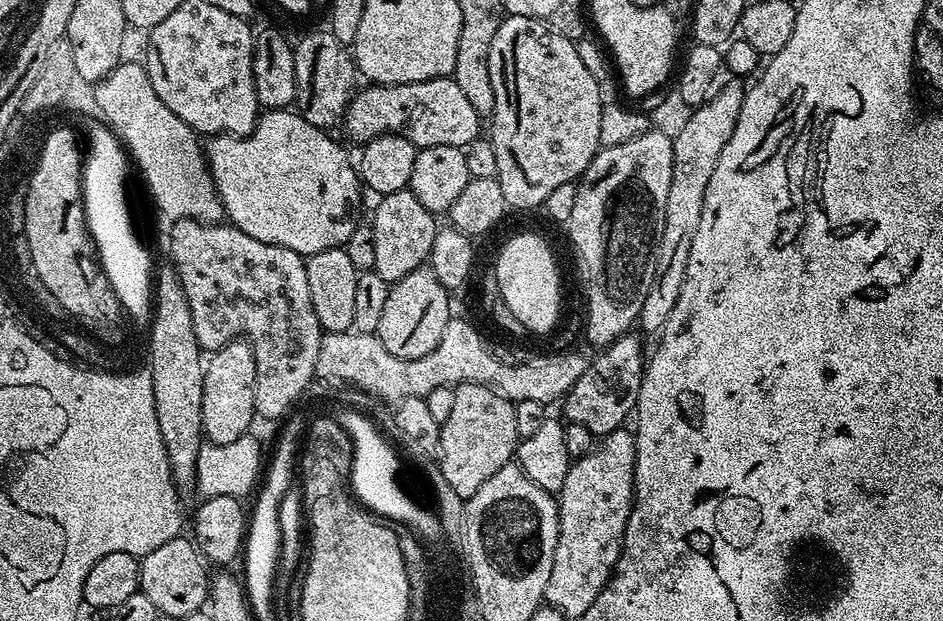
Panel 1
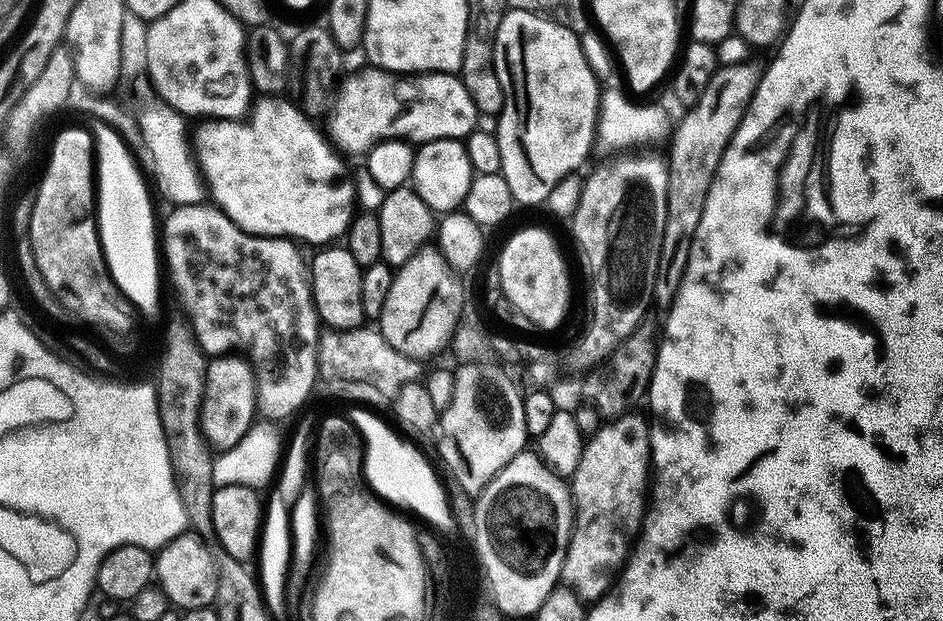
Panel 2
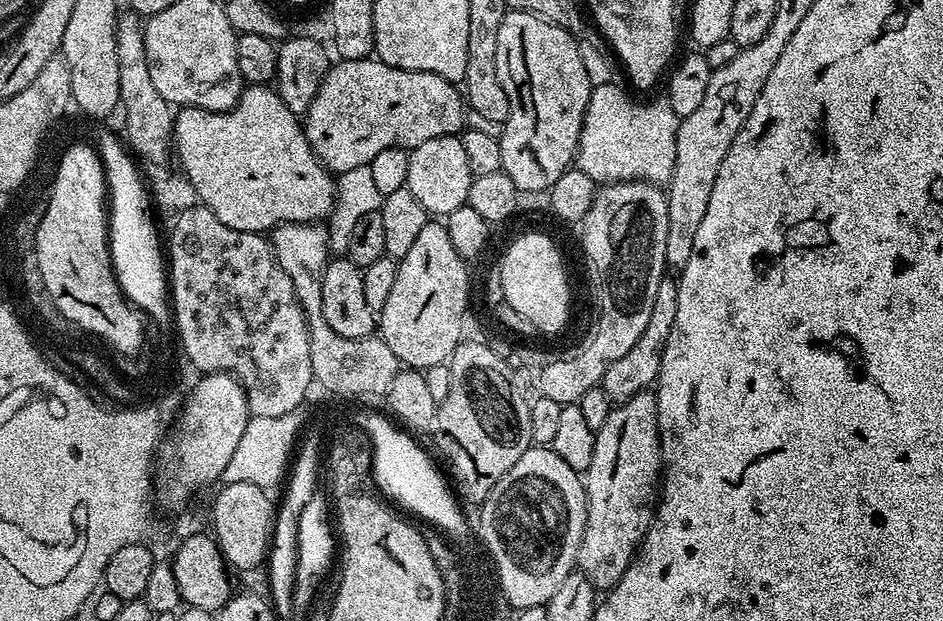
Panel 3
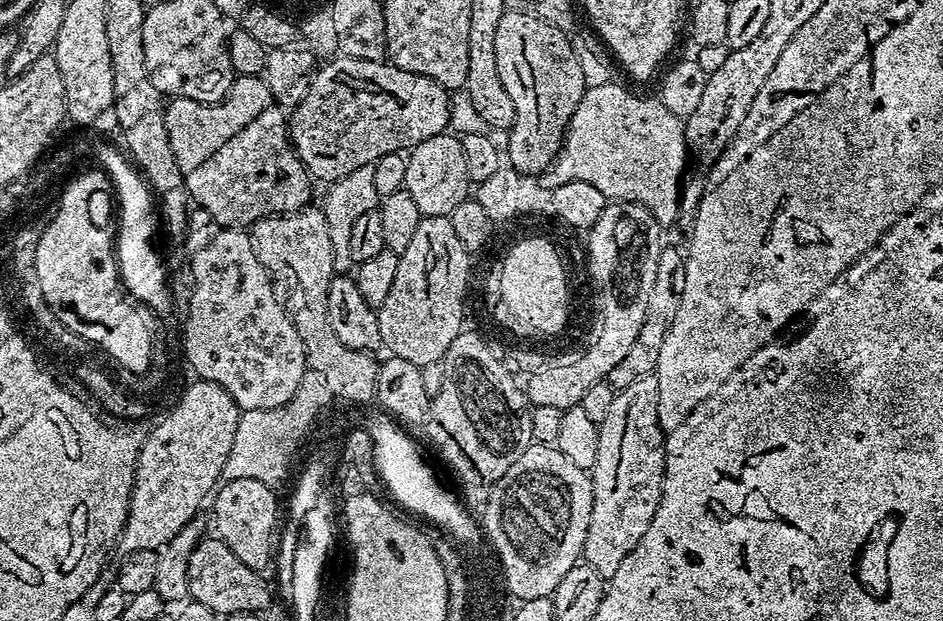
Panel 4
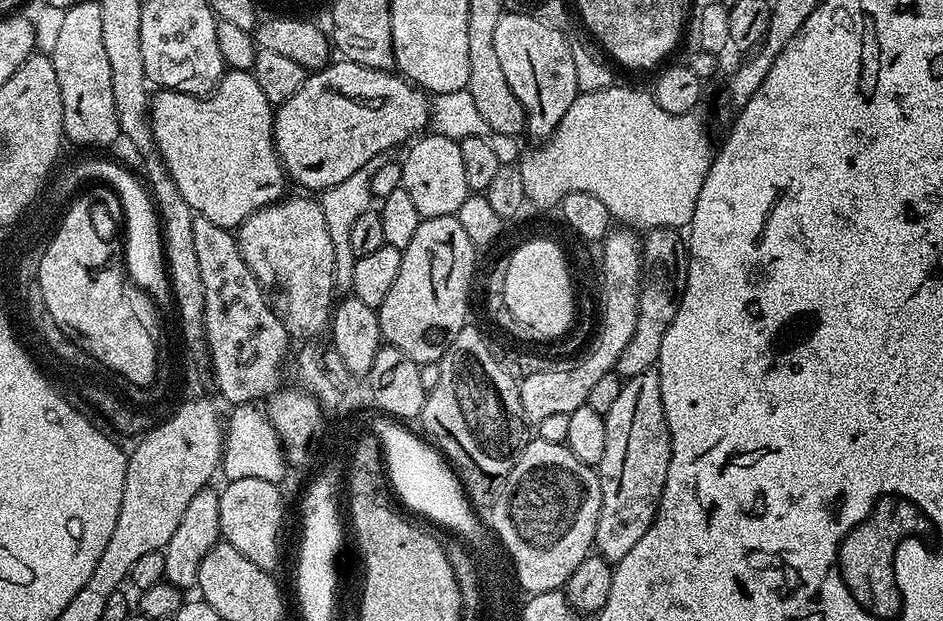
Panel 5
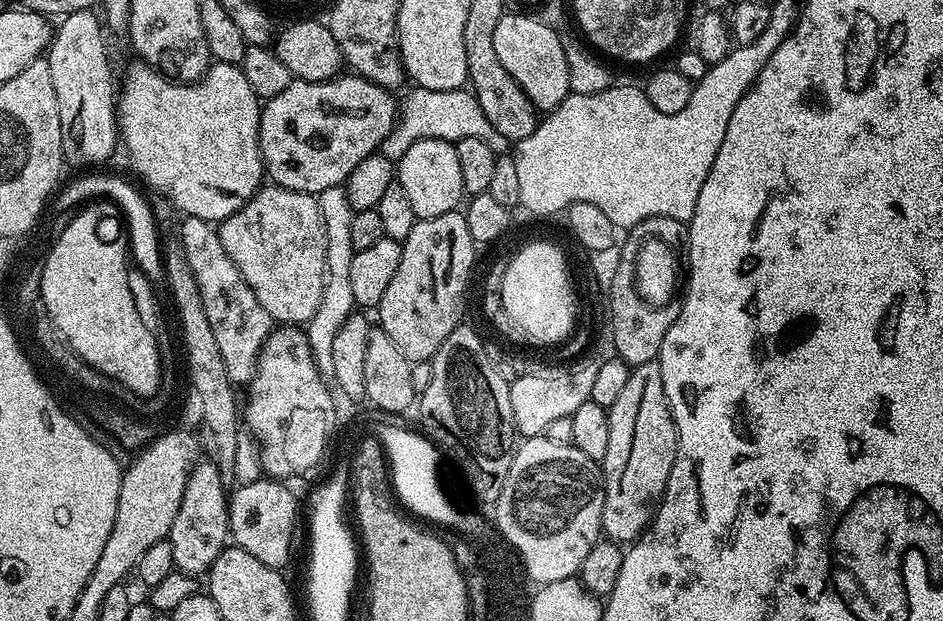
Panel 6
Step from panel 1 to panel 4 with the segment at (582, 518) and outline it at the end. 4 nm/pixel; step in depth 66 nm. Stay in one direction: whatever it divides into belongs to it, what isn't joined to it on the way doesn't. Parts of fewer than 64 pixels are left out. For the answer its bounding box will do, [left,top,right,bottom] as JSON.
[582,374,664,578]

